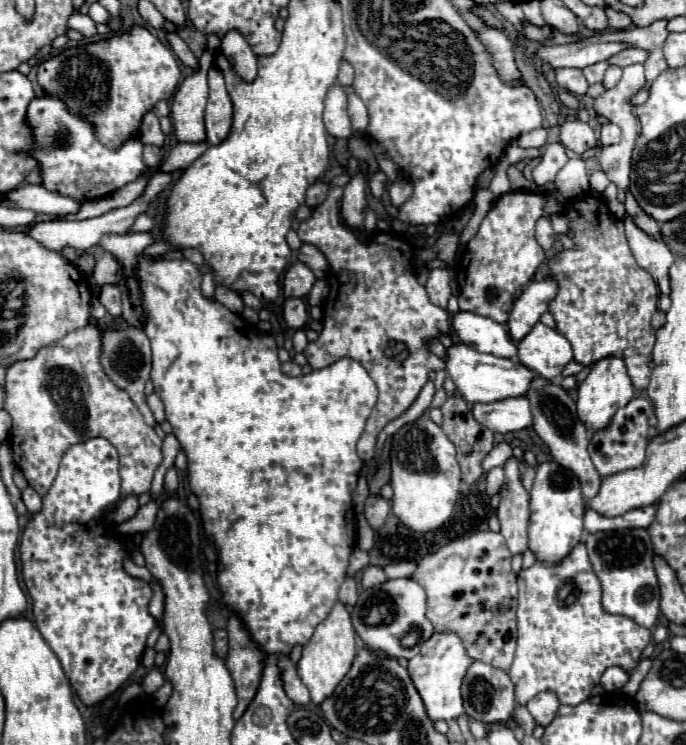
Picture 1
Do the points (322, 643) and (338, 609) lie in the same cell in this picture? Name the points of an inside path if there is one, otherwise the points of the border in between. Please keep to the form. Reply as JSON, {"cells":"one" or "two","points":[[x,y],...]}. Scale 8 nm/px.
{"cells":"one","points":[[335,626]]}

